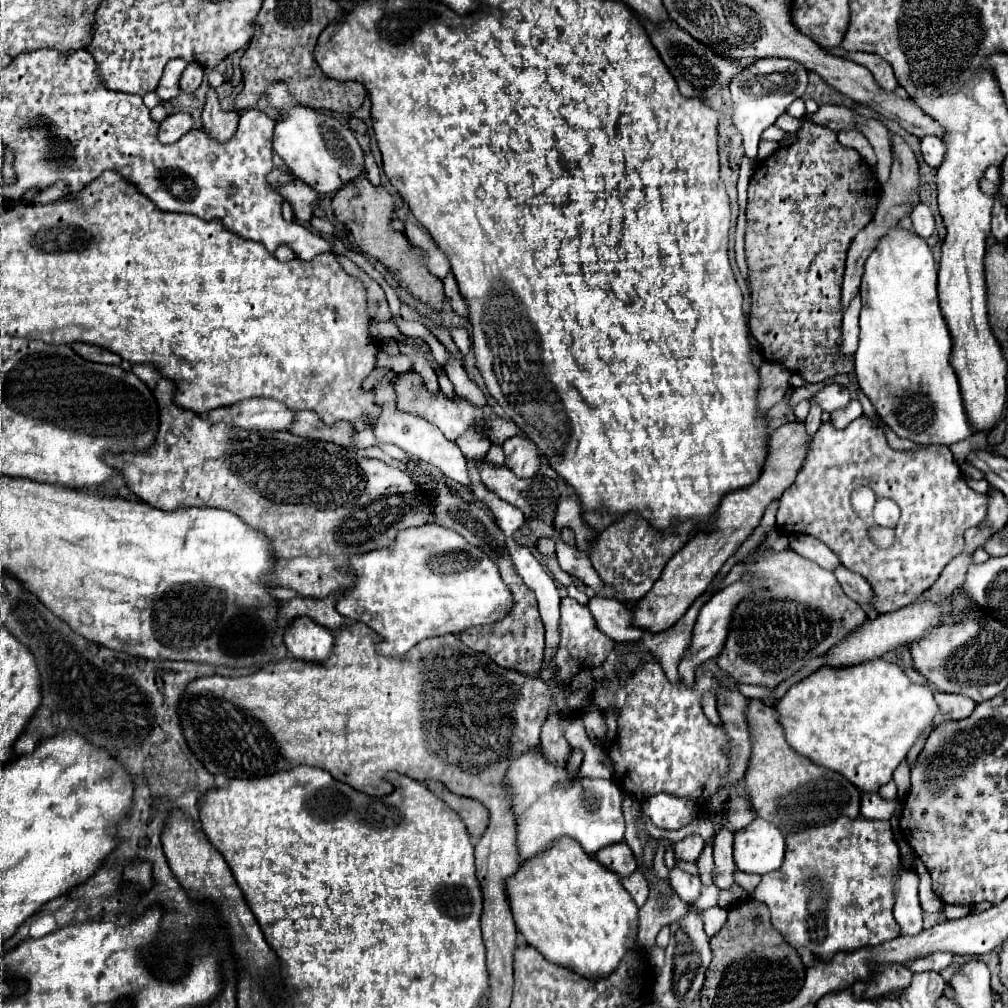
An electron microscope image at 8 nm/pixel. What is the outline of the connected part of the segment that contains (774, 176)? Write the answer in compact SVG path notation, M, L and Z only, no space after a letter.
M810 120L804 122L804 126L798 132L798 142L786 148L780 148L774 156L766 158L764 162L760 162L760 168L756 168L750 186L748 186L748 210L746 210L746 262L748 262L748 270L750 270L750 278L752 278L752 316L750 316L750 334L756 338L762 358L774 360L778 364L782 364L784 368L800 374L806 382L810 384L818 384L824 382L836 374L850 374L854 372L854 356L842 356L840 354L840 344L842 344L842 302L840 302L840 292L842 292L842 276L844 276L844 262L846 262L846 252L850 242L854 240L854 236L874 218L876 206L878 206L878 198L880 198L880 184L874 182L872 184L872 172L866 164L866 160L854 152L852 148L844 148L840 146L840 142L836 140L836 132L832 132L830 128L812 124Z

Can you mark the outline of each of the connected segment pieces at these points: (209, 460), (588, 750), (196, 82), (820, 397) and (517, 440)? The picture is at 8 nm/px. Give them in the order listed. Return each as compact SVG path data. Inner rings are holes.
M136 364L132 366L132 372L152 388L158 402L158 436L144 452L110 454L104 456L104 462L114 466L122 474L128 490L150 506L160 510L176 510L178 506L222 508L234 512L244 524L264 532L276 552L274 570L262 576L266 586L292 588L306 598L324 598L334 590L344 590L354 584L354 578L340 570L354 554L388 546L400 528L412 528L432 520L428 502L420 488L416 488L410 474L400 472L398 468L380 460L362 458L360 454L348 452L336 444L294 436L290 432L238 430L226 424L204 422L198 414L172 402L176 392L174 384L164 380L152 364Z
M588 744L584 746L584 762L582 762L582 776L592 776L592 778L606 778L612 780L614 776L614 764L612 760L608 760L608 752L596 744Z
M188 64L180 78L180 88L186 94L194 94L198 90L198 86L202 84L202 76L204 76L204 70L200 68L200 64Z
M828 384L814 394L812 402L816 402L824 412L832 412L836 408L844 408L850 402L850 394L846 388L838 384Z
M522 434L504 442L506 468L518 478L532 478L540 470L540 452L532 440L526 440Z

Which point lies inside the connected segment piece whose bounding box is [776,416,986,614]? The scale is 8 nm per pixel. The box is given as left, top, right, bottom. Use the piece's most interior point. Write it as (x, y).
(926, 485)

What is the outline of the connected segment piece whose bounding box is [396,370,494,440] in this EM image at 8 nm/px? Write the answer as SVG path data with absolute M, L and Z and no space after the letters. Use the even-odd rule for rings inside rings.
M412 370L398 376L396 394L398 394L398 408L400 408L402 412L410 412L410 414L414 414L414 416L424 416L424 418L430 420L434 426L438 426L448 440L456 440L460 434L464 434L464 430L466 430L468 426L478 426L478 428L482 428L484 420L486 420L490 414L494 414L494 408L492 408L492 406L476 408L476 406L468 404L468 402L462 400L462 398L456 398L456 400L452 402L452 400L448 400L442 392L438 392L436 396L430 396L428 390L426 390L424 384L422 384L422 378L420 378L416 372L412 372Z

